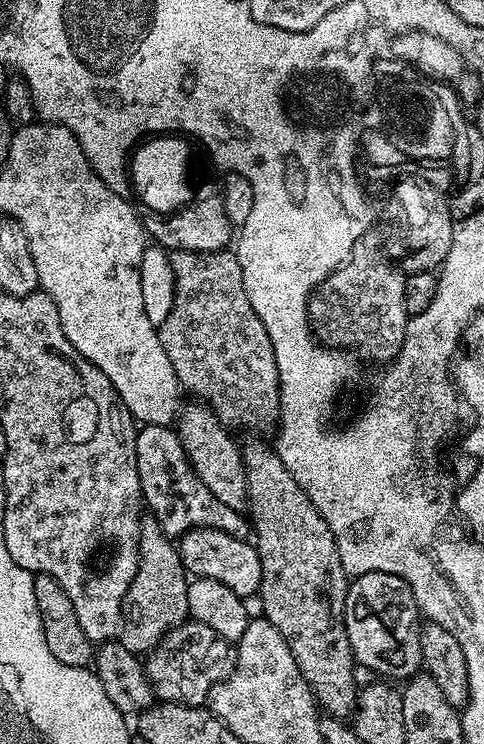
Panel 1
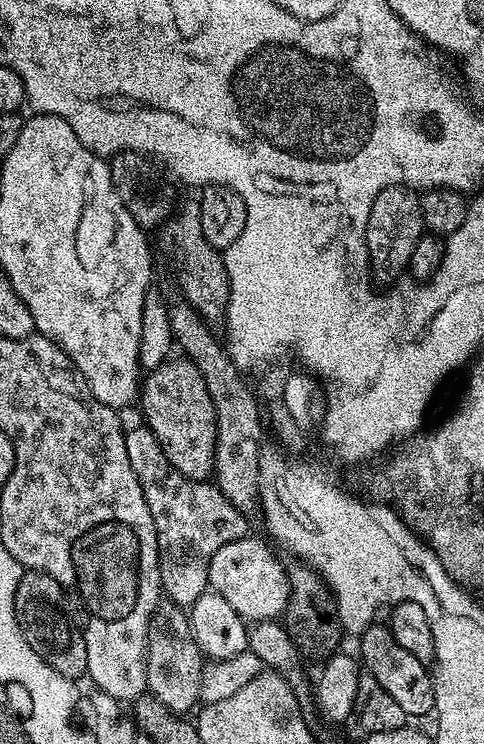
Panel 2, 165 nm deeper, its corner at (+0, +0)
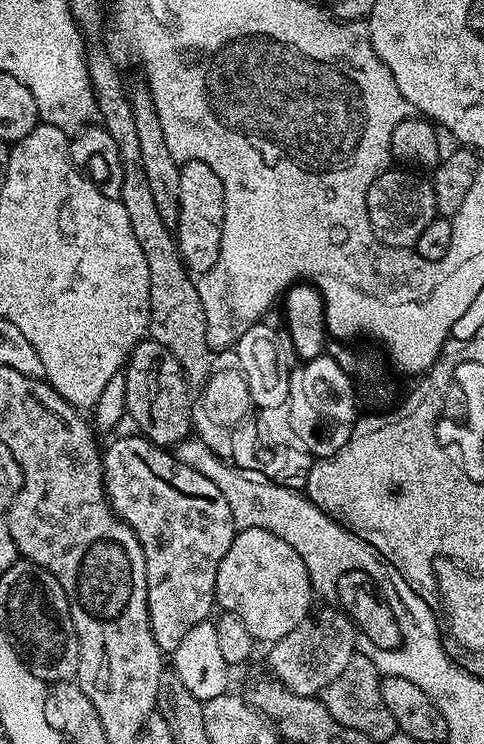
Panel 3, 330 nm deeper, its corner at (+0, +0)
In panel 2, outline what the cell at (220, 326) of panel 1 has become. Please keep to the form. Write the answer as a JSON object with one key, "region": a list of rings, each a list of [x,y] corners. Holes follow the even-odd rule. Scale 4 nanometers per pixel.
{"region":[[[195,207],[184,208],[177,216],[169,215],[158,229],[160,252],[168,256],[172,276],[180,287],[183,303],[209,322],[219,321],[228,303],[228,275],[224,273],[223,255],[202,234],[202,224]]]}

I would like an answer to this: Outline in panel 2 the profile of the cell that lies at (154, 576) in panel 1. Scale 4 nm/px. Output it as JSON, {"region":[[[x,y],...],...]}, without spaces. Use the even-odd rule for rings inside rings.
{"region":[[[171,602],[157,604],[152,621],[148,624],[146,682],[150,695],[158,698],[158,702],[170,711],[188,714],[192,707],[195,709],[201,703],[200,687],[205,663],[206,657],[192,636],[189,613]]]}

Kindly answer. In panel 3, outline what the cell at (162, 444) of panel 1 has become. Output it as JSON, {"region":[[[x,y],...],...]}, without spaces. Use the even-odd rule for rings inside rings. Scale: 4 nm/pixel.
{"region":[[[142,435],[120,436],[109,448],[105,447],[103,449],[102,455],[104,457],[104,495],[107,496],[109,504],[116,511],[116,515],[121,520],[125,520],[134,530],[134,534],[142,546],[142,554],[146,558],[148,621],[150,622],[150,630],[154,636],[154,642],[158,644],[161,652],[170,654],[176,649],[178,642],[182,642],[182,638],[186,638],[188,631],[194,630],[194,626],[205,623],[213,615],[212,608],[214,609],[216,604],[218,566],[222,566],[222,558],[226,558],[226,550],[230,550],[230,546],[234,542],[238,531],[234,522],[234,514],[230,514],[230,506],[226,503],[226,494],[222,494],[222,490],[218,490],[218,486],[214,486],[214,482],[210,482],[210,478],[198,474],[198,470],[190,470],[190,466],[183,464],[169,449],[159,448],[156,444],[151,444]]]}

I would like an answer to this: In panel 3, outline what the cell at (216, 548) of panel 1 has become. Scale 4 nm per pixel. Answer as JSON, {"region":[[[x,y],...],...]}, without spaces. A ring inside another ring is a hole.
{"region":[[[261,528],[237,531],[230,550],[226,550],[226,558],[222,558],[222,566],[218,566],[216,604],[223,611],[238,614],[246,622],[253,641],[275,642],[286,638],[313,611],[312,600],[310,574],[294,546]]]}

